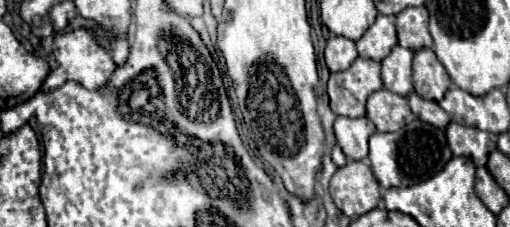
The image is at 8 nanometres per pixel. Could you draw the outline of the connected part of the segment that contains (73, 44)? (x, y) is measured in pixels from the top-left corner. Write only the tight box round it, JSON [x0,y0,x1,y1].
[42,31,116,91]

